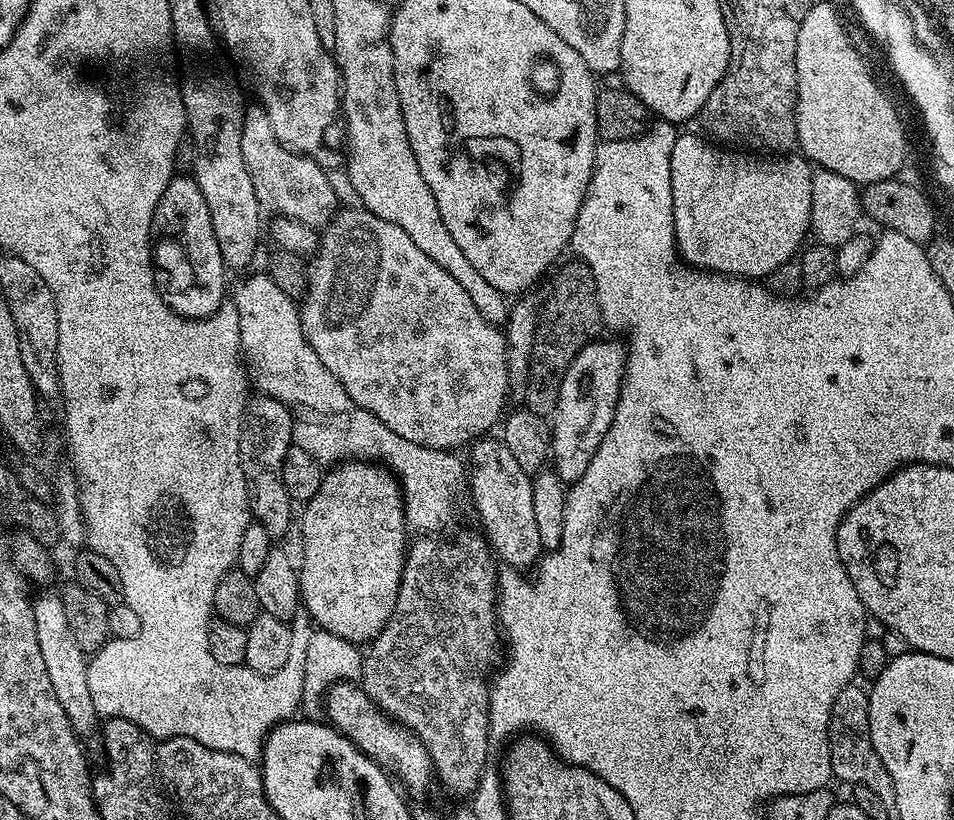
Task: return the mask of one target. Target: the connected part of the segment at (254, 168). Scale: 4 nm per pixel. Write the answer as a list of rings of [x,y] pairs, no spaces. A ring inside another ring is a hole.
[[[258,102],[249,103],[244,110],[242,162],[246,162],[246,174],[254,182],[254,194],[265,213],[272,212],[273,217],[285,216],[309,226],[323,226],[336,215],[338,201],[325,165],[285,146],[276,137],[270,114]]]

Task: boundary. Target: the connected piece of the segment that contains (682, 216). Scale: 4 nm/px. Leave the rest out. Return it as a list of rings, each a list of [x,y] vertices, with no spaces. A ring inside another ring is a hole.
[[[681,131],[670,154],[676,250],[685,264],[697,270],[763,281],[763,276],[778,271],[792,255],[793,259],[805,243],[804,235],[809,235],[813,165],[800,154],[749,154],[717,146],[711,139],[700,136]]]

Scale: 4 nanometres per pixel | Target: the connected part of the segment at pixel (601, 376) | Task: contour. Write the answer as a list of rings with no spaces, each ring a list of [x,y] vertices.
[[[604,339],[591,340],[576,355],[574,362],[570,362],[558,390],[556,410],[550,417],[550,464],[558,478],[568,486],[577,484],[582,474],[586,474],[590,462],[594,462],[594,454],[598,454],[598,446],[602,446],[602,438],[606,438],[614,422],[618,398],[624,388],[625,345]]]

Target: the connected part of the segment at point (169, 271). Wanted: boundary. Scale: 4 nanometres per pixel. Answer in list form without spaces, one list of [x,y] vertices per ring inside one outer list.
[[[176,174],[172,181],[162,190],[162,198],[152,217],[152,262],[155,268],[156,288],[160,297],[180,316],[191,320],[206,320],[213,316],[220,304],[225,303],[224,272],[226,265],[222,258],[222,250],[218,250],[218,238],[214,238],[214,222],[210,222],[210,206],[206,206],[206,198],[202,198],[202,190],[198,186],[195,175]]]

